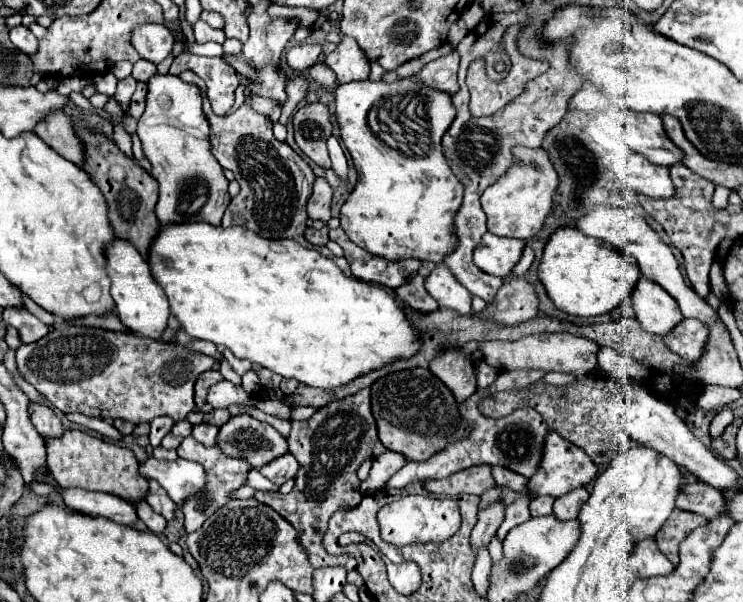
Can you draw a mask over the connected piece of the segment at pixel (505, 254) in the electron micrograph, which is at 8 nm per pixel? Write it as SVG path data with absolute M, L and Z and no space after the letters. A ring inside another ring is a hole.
M486 233L480 245L474 249L476 267L484 269L490 275L506 277L510 269L516 265L524 249L524 243L514 237L496 237L494 233Z

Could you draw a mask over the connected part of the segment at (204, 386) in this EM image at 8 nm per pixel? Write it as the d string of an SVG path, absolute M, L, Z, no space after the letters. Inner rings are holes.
M204 371L200 377L198 377L198 381L196 381L196 407L200 409L200 407L204 407L206 405L206 395L208 395L208 389L216 383L216 381L220 381L222 379L222 375L220 375L220 371Z

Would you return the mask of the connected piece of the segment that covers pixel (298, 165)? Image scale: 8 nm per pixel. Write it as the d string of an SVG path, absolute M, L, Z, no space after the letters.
M190 69L184 71L180 79L192 81L194 85L200 87L203 111L206 113L206 119L210 121L212 153L222 165L222 169L230 169L236 181L240 183L240 195L230 201L222 225L224 227L244 225L262 237L294 239L304 247L310 247L308 241L304 239L304 227L308 219L306 201L312 193L312 181L314 181L314 173L308 167L308 163L288 143L282 143L272 135L270 117L258 113L250 105L248 97L232 115L218 117L216 113L212 113L204 81L200 81L200 77Z

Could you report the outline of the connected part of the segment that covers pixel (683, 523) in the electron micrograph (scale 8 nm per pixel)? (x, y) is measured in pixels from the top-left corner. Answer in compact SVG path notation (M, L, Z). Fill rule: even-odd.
M674 509L672 515L668 517L668 521L660 527L660 533L656 533L658 549L674 565L678 565L678 545L682 543L682 539L686 539L686 535L690 531L694 531L696 527L700 527L704 523L706 523L706 517L702 517L702 515L682 511L682 509Z

